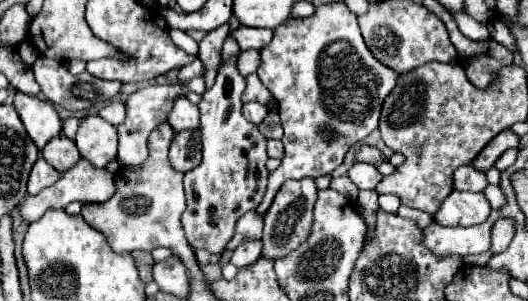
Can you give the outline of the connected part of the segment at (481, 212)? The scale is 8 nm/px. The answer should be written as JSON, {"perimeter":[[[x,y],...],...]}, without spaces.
{"perimeter":[[[451,191],[433,215],[435,223],[443,227],[469,227],[483,223],[491,213],[491,205],[483,193],[467,193],[467,191]]]}

